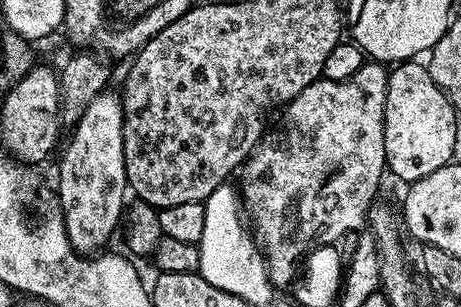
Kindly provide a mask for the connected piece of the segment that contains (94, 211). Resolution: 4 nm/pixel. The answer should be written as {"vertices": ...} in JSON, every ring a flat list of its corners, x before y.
{"vertices":[[107,90,92,100,88,109,73,125,71,131,73,134,60,160,56,195,62,208,65,234,68,236,71,248,78,254,94,254,90,252,104,247,117,224,121,223,126,208,128,185,124,170,123,106,121,97,117,93,112,94,112,92]]}

